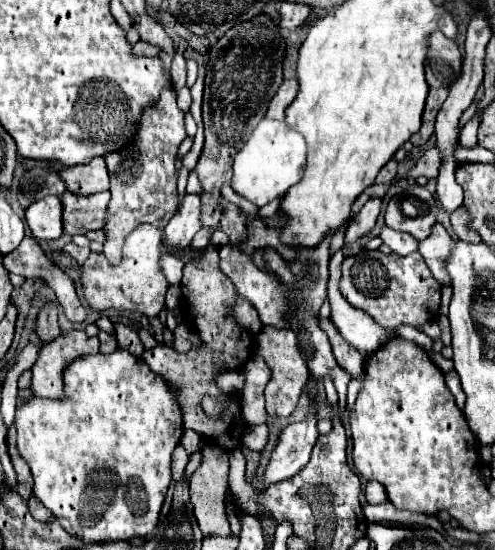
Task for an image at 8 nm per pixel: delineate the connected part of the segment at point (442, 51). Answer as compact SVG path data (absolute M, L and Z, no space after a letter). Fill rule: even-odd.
M434 33L428 39L426 55L426 83L430 87L450 87L456 75L460 73L462 57L458 45L452 39L446 39L442 33Z

